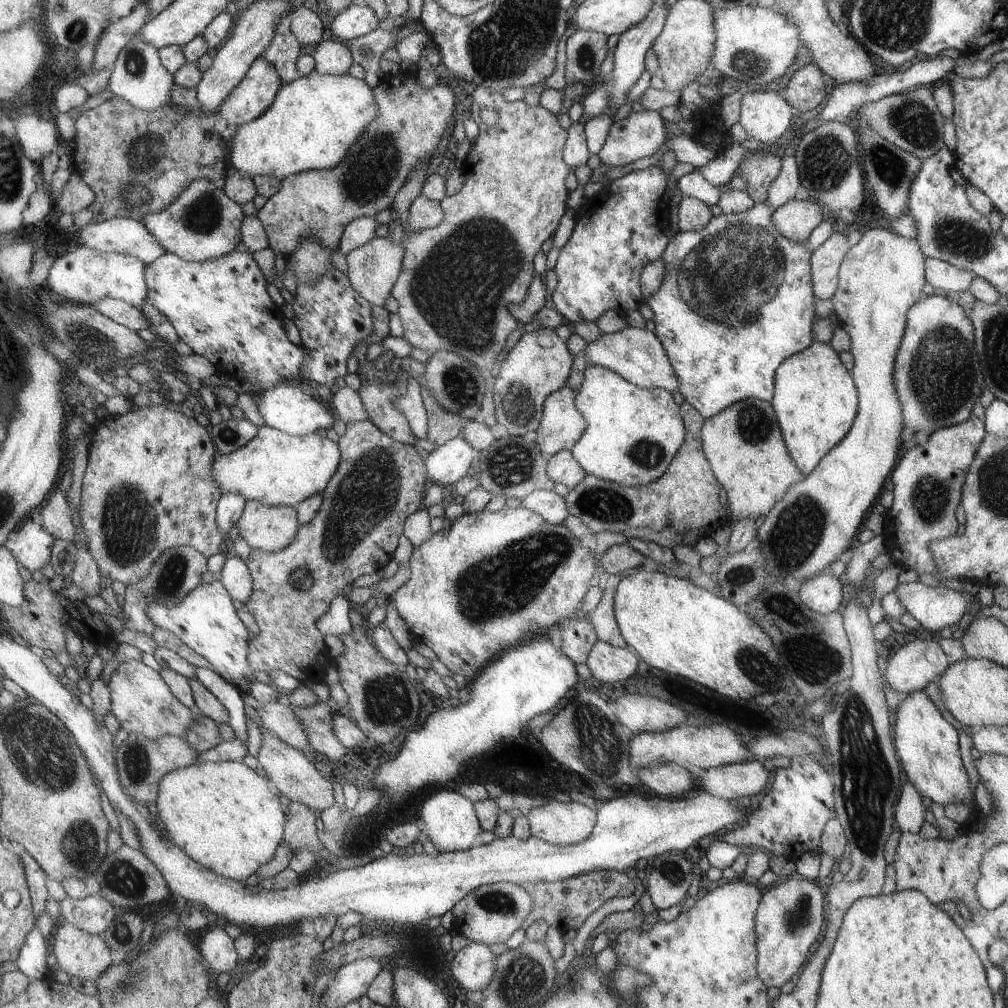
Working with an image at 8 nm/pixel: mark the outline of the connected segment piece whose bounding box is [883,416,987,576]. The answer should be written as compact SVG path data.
M971 416L967 418L967 422L961 422L957 426L935 430L925 444L903 452L899 466L895 466L895 470L891 472L893 504L883 516L883 536L891 562L901 566L903 570L915 570L917 574L937 574L929 546L931 542L955 536L955 508L957 504L961 504L959 492L963 492L963 478L967 476L975 452L985 436L985 422Z

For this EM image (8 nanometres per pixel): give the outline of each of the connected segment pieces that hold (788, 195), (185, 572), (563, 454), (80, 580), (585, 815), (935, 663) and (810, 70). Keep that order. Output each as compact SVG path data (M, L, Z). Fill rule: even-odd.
M793 148L785 154L779 176L771 182L769 192L767 192L767 202L777 210L783 206L787 200L793 200L801 192L801 178L799 178L799 166L795 162L795 156L791 154Z
M189 546L167 550L163 554L163 558L159 558L159 562L153 566L153 572L145 580L141 580L141 582L137 582L133 586L127 586L125 606L121 606L123 608L123 614L127 618L127 622L125 622L127 624L127 630L133 630L133 632L141 632L141 634L151 636L151 632L157 628L157 624L147 614L147 608L153 602L161 602L161 604L165 604L169 608L171 606L181 606L185 602L185 598L201 586L203 574L207 570L209 570L207 556L201 550L189 548Z
M561 450L549 460L549 476L557 484L565 484L569 490L573 490L579 484L583 484L583 478L587 476L587 472L575 458L573 450Z
M87 544L79 548L77 554L77 566L73 574L73 582L81 586L89 596L99 596L101 594L101 566L97 558L91 554Z
M579 802L535 804L529 808L527 820L533 836L539 836L555 846L573 846L591 836L597 824L597 808L593 810Z
M913 640L889 656L885 666L887 684L903 696L923 690L929 682L937 680L947 668L949 658L939 648L937 640Z
M809 64L799 68L785 80L781 94L801 114L801 112L813 110L825 98L823 88L825 86L823 86L821 72L817 70L815 64Z

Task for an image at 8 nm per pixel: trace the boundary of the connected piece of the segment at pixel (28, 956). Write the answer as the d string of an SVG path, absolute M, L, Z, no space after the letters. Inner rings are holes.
M35 928L27 938L21 958L17 960L19 970L25 972L31 980L45 980L47 976L53 974L47 964L47 956L49 956L49 942L41 932L41 928Z

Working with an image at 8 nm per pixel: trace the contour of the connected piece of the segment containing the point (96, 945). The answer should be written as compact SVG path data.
M61 922L53 940L59 968L69 976L97 982L115 964L113 948L103 934L91 934L75 924Z

